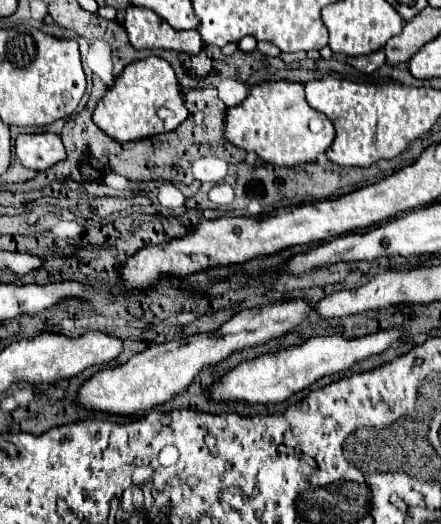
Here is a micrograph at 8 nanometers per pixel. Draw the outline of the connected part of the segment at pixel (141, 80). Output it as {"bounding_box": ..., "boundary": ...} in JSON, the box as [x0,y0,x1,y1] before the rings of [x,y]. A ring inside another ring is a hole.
{"bounding_box":[94,57,188,141],"boundary":[[[148,57],[142,61],[134,61],[126,65],[120,77],[116,77],[114,85],[104,93],[100,103],[94,109],[94,123],[116,141],[136,141],[154,137],[158,133],[166,133],[176,129],[188,117],[182,89],[174,77],[172,67],[158,57]],[[166,107],[174,113],[170,119],[160,119],[158,109]]]}

